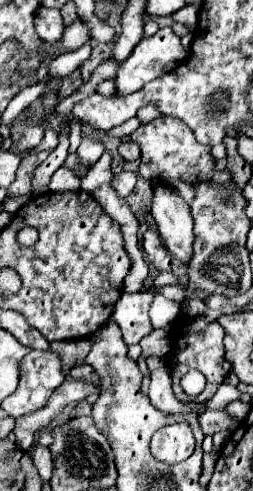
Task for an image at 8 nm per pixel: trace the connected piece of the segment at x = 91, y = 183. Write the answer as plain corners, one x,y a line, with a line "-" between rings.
105,152
103,156
89,170
87,175
81,179
80,188
88,193
92,193
97,186
112,181
111,156

